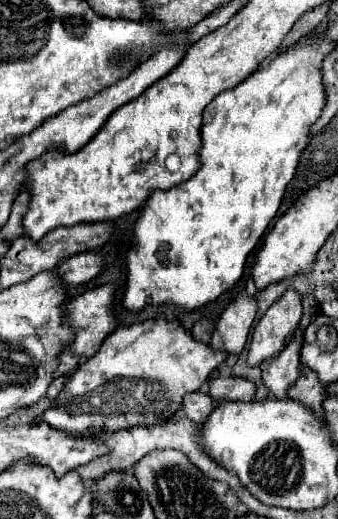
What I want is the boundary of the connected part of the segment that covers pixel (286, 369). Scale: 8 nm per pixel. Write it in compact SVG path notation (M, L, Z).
M298 328L296 336L290 340L290 344L284 346L282 352L260 364L262 380L270 390L270 396L286 396L286 388L290 388L290 384L294 384L294 380L300 376L300 348L304 340L302 336L304 330Z

